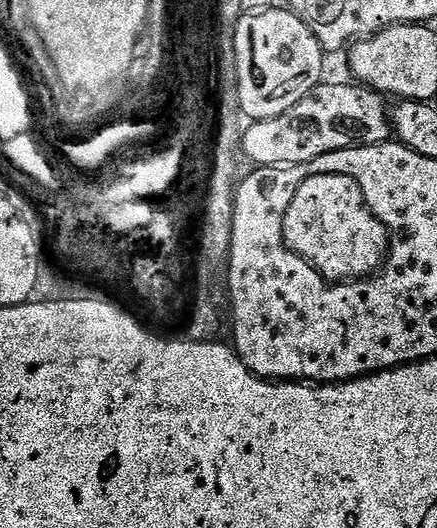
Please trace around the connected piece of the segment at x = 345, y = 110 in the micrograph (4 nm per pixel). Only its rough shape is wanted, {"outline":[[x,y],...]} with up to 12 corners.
{"outline":[[356,83],[316,86],[243,130],[256,167],[308,167],[380,145],[385,98]]}

